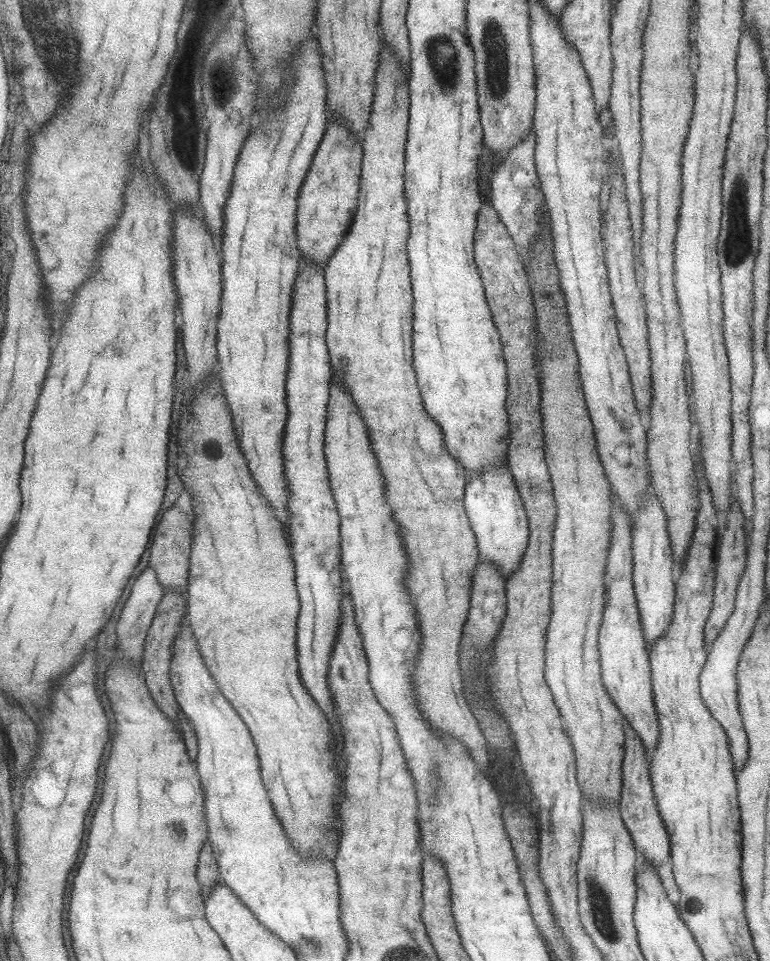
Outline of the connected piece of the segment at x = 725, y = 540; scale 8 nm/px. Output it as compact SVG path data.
M733 482L731 484L732 493L730 494L730 503L725 516L725 526L719 529L717 537L717 546L715 547L716 573L714 576L714 588L712 593L712 606L704 624L704 641L707 650L716 641L717 636L724 627L726 620L733 613L735 600L735 591L737 583L744 569L746 559L746 536L744 533L744 518L741 514Z

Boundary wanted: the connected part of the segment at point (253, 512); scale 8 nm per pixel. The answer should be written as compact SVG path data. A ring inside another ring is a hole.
M219 367L206 385L205 390L192 399L187 394L183 398L177 437L177 445L184 450L186 458L185 468L177 473L196 512L187 618L212 675L252 732L260 753L264 783L294 847L304 857L323 855L332 862L340 836L338 811L332 800L338 772L334 770L332 760L331 724L301 682L298 652L301 600L296 582L296 561L284 524L253 476L241 448L232 404L223 390Z

